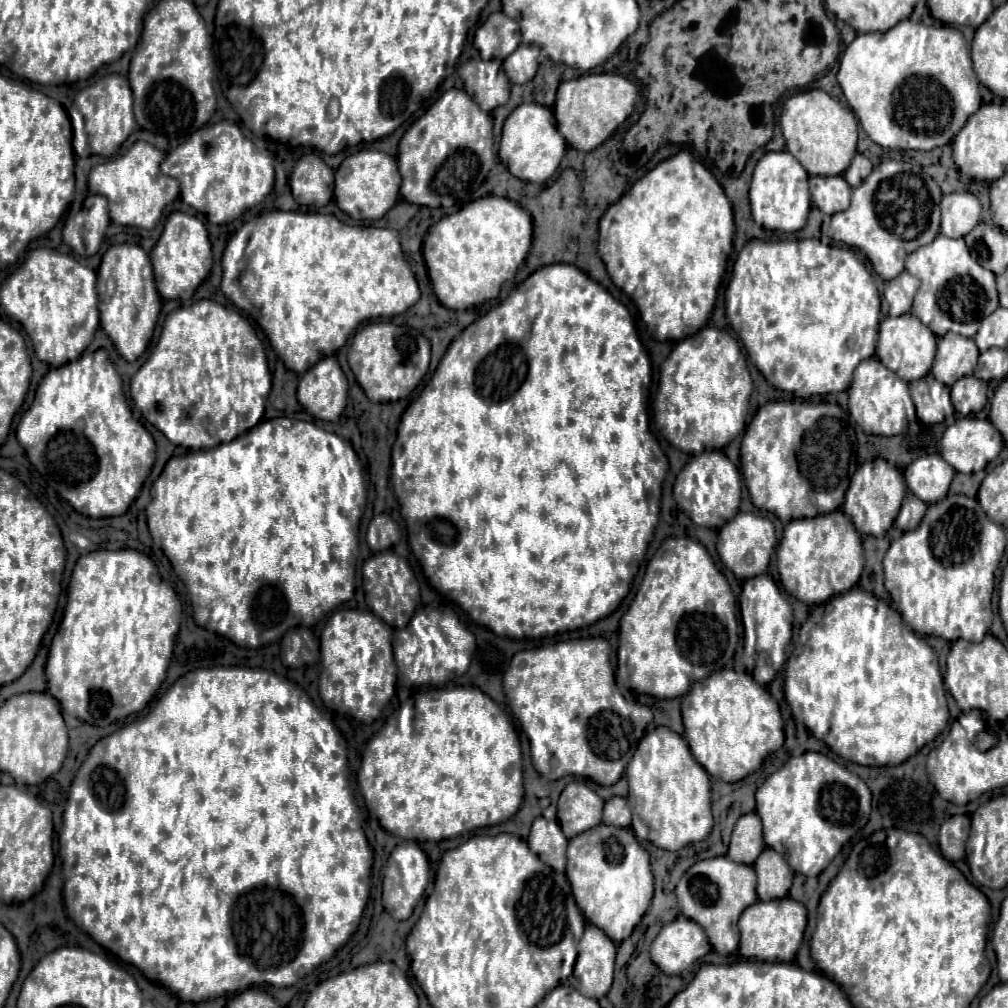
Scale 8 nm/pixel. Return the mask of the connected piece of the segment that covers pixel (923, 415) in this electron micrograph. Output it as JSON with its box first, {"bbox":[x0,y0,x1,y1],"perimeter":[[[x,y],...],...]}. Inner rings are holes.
{"bbox":[910,375,944,425],"perimeter":[[[926,375],[918,381],[910,383],[910,395],[916,405],[916,415],[922,423],[934,425],[944,421],[944,411],[940,403],[940,393],[944,385],[938,383],[932,375]]]}

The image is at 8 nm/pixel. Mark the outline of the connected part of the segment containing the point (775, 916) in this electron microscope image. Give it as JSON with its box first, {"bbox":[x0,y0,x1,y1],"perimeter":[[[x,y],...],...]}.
{"bbox":[740,897,806,961],"perimeter":[[[790,897],[780,901],[756,901],[740,915],[740,955],[760,961],[794,961],[806,929],[806,907]]]}

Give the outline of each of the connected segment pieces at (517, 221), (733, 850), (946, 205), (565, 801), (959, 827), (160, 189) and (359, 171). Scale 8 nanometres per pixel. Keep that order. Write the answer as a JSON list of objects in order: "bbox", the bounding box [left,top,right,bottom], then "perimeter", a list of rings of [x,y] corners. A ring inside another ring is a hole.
[{"bbox":[422,195,532,311],"perimeter":[[[488,195],[464,205],[460,211],[446,215],[436,225],[432,225],[424,239],[422,253],[436,297],[444,307],[456,311],[456,309],[468,309],[474,305],[482,305],[484,301],[496,299],[500,295],[502,283],[514,279],[518,267],[524,263],[530,243],[532,243],[530,213],[506,197]]]},{"bbox":[728,813,764,865],"perimeter":[[[756,813],[742,815],[732,831],[728,857],[736,863],[752,865],[762,851],[764,851],[764,839],[762,839],[760,817]]]},{"bbox":[942,193,980,237],"perimeter":[[[950,193],[942,197],[942,227],[946,237],[964,237],[980,221],[980,201],[972,193]]]},{"bbox":[558,780,604,839],"perimeter":[[[575,780],[566,785],[558,799],[558,823],[568,839],[600,825],[604,799],[598,797],[584,781]]]},{"bbox":[938,815,970,861],"perimeter":[[[954,815],[946,819],[940,827],[938,843],[940,851],[948,861],[964,859],[964,845],[970,833],[970,817],[968,815]]]},{"bbox":[88,141,178,229],"perimeter":[[[136,141],[122,155],[96,165],[88,175],[90,193],[104,195],[108,199],[110,219],[118,225],[130,225],[140,229],[154,229],[160,215],[168,203],[172,203],[178,193],[178,181],[160,171],[164,153],[146,141]]]},{"bbox":[336,149,400,221],"perimeter":[[[364,149],[348,155],[336,171],[336,205],[356,221],[378,221],[382,219],[398,201],[400,171],[396,159],[374,149]]]}]

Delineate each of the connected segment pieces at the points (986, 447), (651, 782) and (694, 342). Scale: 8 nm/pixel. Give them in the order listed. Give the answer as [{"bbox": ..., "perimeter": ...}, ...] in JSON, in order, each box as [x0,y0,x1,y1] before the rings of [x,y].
[{"bbox":[942,416,1004,473],"perimeter":[[[967,416],[952,423],[942,435],[942,457],[960,473],[982,471],[992,459],[998,457],[1004,441],[1000,431],[988,419]]]},{"bbox":[626,727,714,851],"perimeter":[[[656,727],[652,733],[642,737],[632,761],[628,763],[626,779],[628,779],[628,787],[630,787],[628,801],[634,811],[632,829],[640,841],[650,841],[652,845],[656,845],[660,849],[678,851],[678,849],[686,847],[688,843],[706,839],[708,833],[712,831],[714,819],[712,819],[712,811],[710,811],[710,799],[712,799],[710,777],[708,777],[706,769],[692,757],[684,737],[680,737],[672,729]]]},{"bbox":[652,327,752,455],"perimeter":[[[704,327],[696,335],[677,342],[670,357],[664,361],[660,375],[662,377],[658,395],[652,405],[654,423],[672,447],[690,455],[700,455],[704,449],[724,449],[744,431],[748,401],[752,393],[752,379],[738,341],[732,339],[726,331],[720,331],[716,327]]]}]

